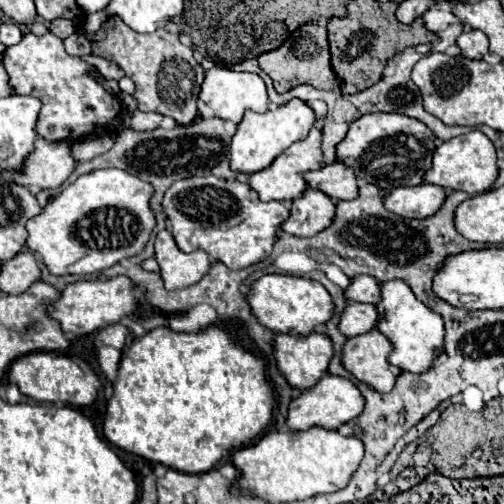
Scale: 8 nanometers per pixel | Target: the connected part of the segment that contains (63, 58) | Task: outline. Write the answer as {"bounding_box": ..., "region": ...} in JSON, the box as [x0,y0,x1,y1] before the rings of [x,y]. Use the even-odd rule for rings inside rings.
{"bounding_box":[4,31,122,141],"region":[[[28,31],[20,43],[8,47],[4,53],[4,69],[10,77],[12,93],[14,95],[32,95],[42,101],[40,121],[36,121],[36,133],[48,141],[80,141],[80,139],[94,135],[96,129],[108,129],[112,125],[112,121],[120,117],[122,103],[118,103],[118,99],[114,95],[106,93],[104,87],[96,79],[86,75],[88,67],[90,65],[86,65],[78,57],[68,55],[62,45],[62,39],[52,35],[50,31],[42,37]]]}

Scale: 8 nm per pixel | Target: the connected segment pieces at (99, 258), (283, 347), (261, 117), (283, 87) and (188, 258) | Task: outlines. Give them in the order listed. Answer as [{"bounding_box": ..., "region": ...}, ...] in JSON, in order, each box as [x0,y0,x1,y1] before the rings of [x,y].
[{"bounding_box":[24,169,156,275],"region":[[[100,169],[100,171],[80,175],[60,195],[52,197],[40,215],[36,215],[28,221],[28,225],[26,225],[28,241],[26,241],[24,249],[30,249],[36,255],[40,255],[52,275],[98,273],[106,267],[116,265],[118,261],[122,261],[126,257],[138,255],[144,249],[144,245],[156,225],[154,215],[148,209],[150,197],[152,197],[152,185],[140,181],[138,177],[134,177],[122,169]]]},{"bounding_box":[272,333,332,391],"region":[[[274,333],[272,353],[274,353],[280,375],[288,381],[290,387],[302,391],[302,389],[310,389],[326,373],[328,361],[332,357],[332,341],[322,333],[308,333],[308,335]]]},{"bounding_box":[230,97,316,173],"region":[[[296,97],[276,109],[268,109],[268,113],[252,113],[252,111],[244,113],[242,121],[238,123],[236,135],[232,137],[230,167],[242,173],[254,173],[268,167],[272,159],[280,155],[288,145],[292,145],[298,139],[304,139],[310,133],[314,121],[316,121],[314,111]]]},{"bounding_box":[258,23,340,93],"region":[[[308,23],[296,29],[280,49],[262,53],[258,57],[260,69],[270,75],[274,81],[274,89],[278,93],[284,93],[296,85],[312,85],[316,89],[338,89],[340,81],[334,77],[330,69],[330,51],[328,51],[328,39],[326,39],[326,27],[320,27],[318,23]]]},{"bounding_box":[154,229,210,289],"region":[[[162,229],[156,235],[154,257],[160,267],[160,275],[166,289],[182,289],[204,277],[210,267],[210,259],[204,251],[182,253],[170,231]]]}]

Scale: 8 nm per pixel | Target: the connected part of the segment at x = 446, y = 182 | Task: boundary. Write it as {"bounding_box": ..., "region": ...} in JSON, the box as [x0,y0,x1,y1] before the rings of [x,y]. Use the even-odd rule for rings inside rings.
{"bounding_box":[424,129,498,195],"region":[[[474,129],[462,137],[454,137],[450,141],[440,143],[432,157],[432,167],[428,169],[428,173],[424,173],[426,183],[434,183],[434,185],[440,185],[450,191],[454,191],[454,189],[466,191],[470,195],[488,191],[496,177],[498,177],[496,149],[494,149],[492,141],[478,129]]]}

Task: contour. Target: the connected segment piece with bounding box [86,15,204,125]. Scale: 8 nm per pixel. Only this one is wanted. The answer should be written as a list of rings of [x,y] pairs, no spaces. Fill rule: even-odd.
[[[108,17],[96,33],[86,35],[92,45],[92,55],[104,57],[108,61],[118,63],[124,73],[136,83],[136,101],[140,111],[156,111],[160,115],[168,115],[176,119],[180,125],[188,125],[196,119],[196,99],[200,91],[200,81],[204,69],[194,59],[194,53],[188,45],[180,41],[178,35],[162,29],[162,37],[156,33],[136,33],[132,31],[120,17]],[[162,71],[162,89],[158,89],[158,79]]]

